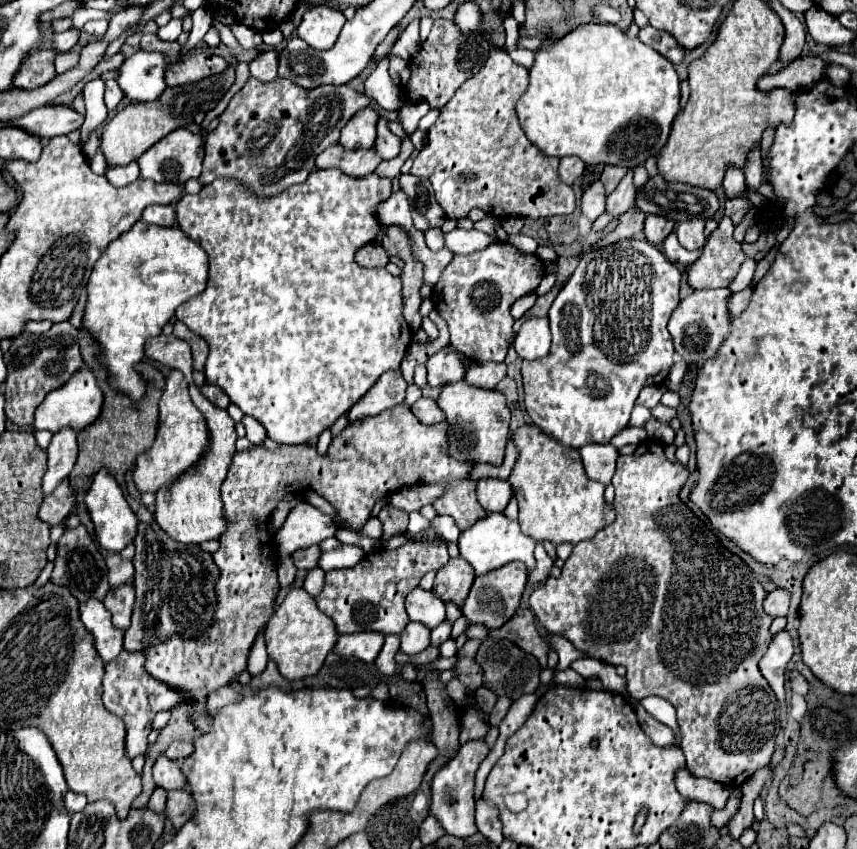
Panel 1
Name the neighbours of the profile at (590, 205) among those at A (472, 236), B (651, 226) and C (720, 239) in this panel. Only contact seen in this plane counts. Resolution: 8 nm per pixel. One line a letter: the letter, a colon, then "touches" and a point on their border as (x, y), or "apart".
A: apart
B: apart
C: apart

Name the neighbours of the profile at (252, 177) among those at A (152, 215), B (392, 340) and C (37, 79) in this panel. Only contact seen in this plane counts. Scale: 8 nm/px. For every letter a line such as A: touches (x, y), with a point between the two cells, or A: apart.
A: apart
B: touches (256, 192)
C: apart

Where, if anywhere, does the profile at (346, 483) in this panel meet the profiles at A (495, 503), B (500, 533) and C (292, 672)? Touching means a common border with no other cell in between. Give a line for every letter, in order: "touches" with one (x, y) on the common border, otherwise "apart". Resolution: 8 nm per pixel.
A: touches (477, 499)
B: touches (473, 523)
C: touches (270, 616)

